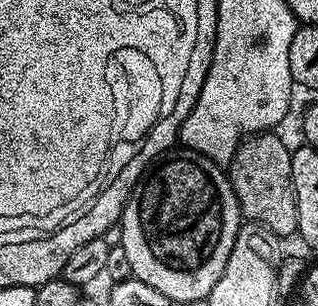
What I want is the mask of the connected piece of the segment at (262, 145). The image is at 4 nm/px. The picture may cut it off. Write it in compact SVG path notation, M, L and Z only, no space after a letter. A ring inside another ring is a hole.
M275 132L254 133L245 136L236 148L236 158L232 160L227 175L232 181L236 198L240 204L240 212L253 225L261 225L271 231L274 236L287 239L298 230L298 207L296 192L292 182L292 149Z

